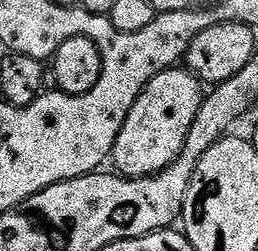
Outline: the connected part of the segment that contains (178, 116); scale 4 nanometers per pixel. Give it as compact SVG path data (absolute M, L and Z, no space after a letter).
M176 65L170 67L168 71L157 73L157 77L153 77L153 81L145 85L141 97L137 97L133 109L129 109L129 117L125 117L125 125L115 142L114 170L128 179L146 179L147 176L159 175L165 168L170 167L179 158L183 147L187 144L189 129L193 129L193 121L201 109L204 98L204 84L182 66Z

